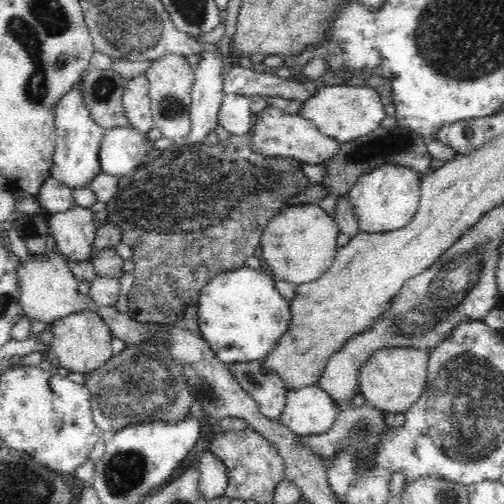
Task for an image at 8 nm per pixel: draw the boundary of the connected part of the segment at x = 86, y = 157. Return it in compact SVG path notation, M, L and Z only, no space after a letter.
M82 80L78 81L55 106L55 151L51 176L73 188L84 188L102 170L99 150L105 129L94 122L88 107L82 102Z

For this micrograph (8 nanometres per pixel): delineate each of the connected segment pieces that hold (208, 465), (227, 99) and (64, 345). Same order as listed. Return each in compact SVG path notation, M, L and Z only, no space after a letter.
M207 451L199 459L198 490L203 498L214 499L224 496L229 476L226 465L213 453Z
M225 94L219 112L219 124L230 134L243 135L251 125L250 97Z
M82 309L65 317L57 318L52 322L53 338L51 342L52 353L60 361L59 370L64 373L92 374L102 367L111 357L113 336L108 324L100 313L92 309Z

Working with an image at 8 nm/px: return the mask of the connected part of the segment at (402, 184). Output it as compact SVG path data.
M386 164L360 176L347 196L353 204L359 230L387 233L406 226L418 210L423 174L401 165Z

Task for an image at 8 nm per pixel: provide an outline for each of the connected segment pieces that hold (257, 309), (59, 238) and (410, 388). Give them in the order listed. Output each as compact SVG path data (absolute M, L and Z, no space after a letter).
M246 266L216 274L199 292L198 322L201 337L226 364L265 359L291 323L290 302L276 288L266 269Z
M76 203L64 212L48 215L47 223L56 241L58 252L70 260L91 261L96 254L93 252L93 242L99 226L94 223L94 218L94 213L89 208L78 206Z
M396 346L396 348L376 350L376 353L372 354L371 358L368 358L368 362L360 370L358 392L364 396L366 404L374 406L380 411L406 413L424 393L424 388L427 385L429 354L429 351L424 352L420 348L412 348L411 346Z

